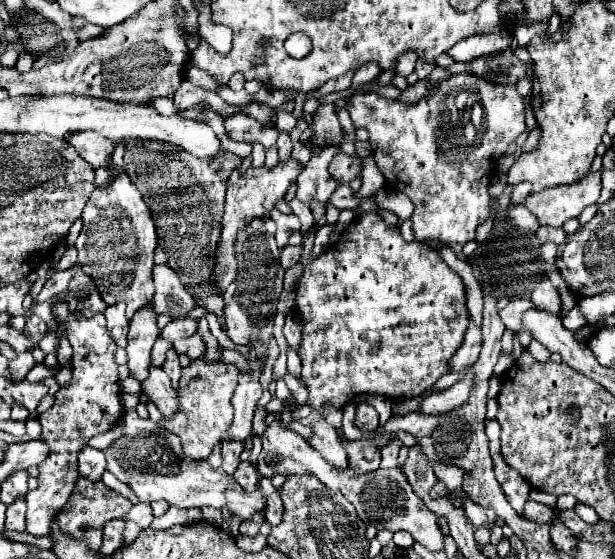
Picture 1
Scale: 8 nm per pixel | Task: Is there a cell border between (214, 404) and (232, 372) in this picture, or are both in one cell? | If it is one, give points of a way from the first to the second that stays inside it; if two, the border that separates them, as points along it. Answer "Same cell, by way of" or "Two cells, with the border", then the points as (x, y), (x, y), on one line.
Same cell, by way of (216, 387)

